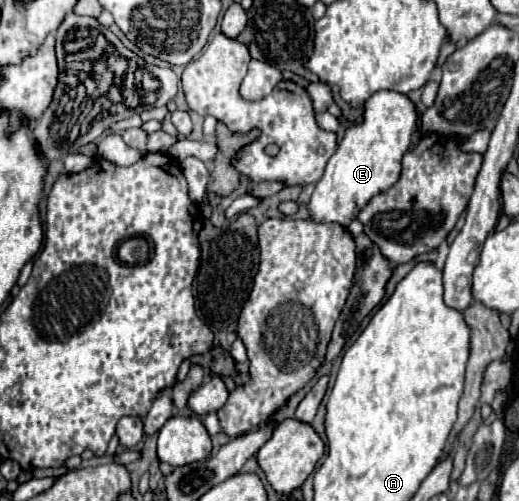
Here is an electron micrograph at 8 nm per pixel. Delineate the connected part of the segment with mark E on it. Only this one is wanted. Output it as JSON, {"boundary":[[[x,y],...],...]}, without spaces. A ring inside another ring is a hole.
{"boundary":[[[380,90],[372,94],[364,102],[362,122],[346,128],[338,150],[328,160],[324,176],[316,184],[316,190],[308,202],[312,220],[348,226],[372,196],[386,192],[398,180],[400,160],[410,146],[416,120],[416,106],[406,94],[394,90]]]}

